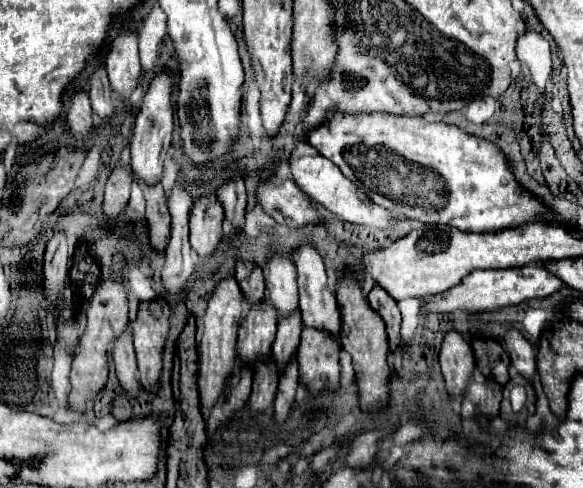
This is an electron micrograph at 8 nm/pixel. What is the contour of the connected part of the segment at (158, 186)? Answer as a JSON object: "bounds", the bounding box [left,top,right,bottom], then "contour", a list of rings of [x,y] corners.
{"bounds":[138,181,170,251],"contour":[[[138,181],[138,185],[142,187],[146,197],[146,219],[150,225],[150,241],[158,251],[162,251],[166,247],[166,237],[170,227],[170,213],[164,199],[164,187],[160,181],[154,185]]]}

